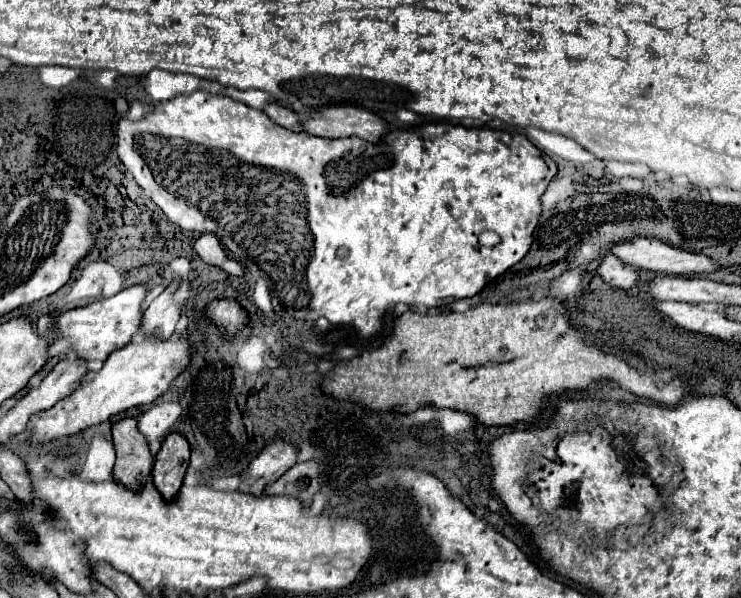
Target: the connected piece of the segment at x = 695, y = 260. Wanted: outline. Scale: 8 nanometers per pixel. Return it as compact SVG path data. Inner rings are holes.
M634 238L630 242L616 244L612 248L612 254L640 270L652 270L670 276L700 276L722 268L716 260L704 254L692 254L654 238ZM670 270L696 270L696 272L670 272Z

